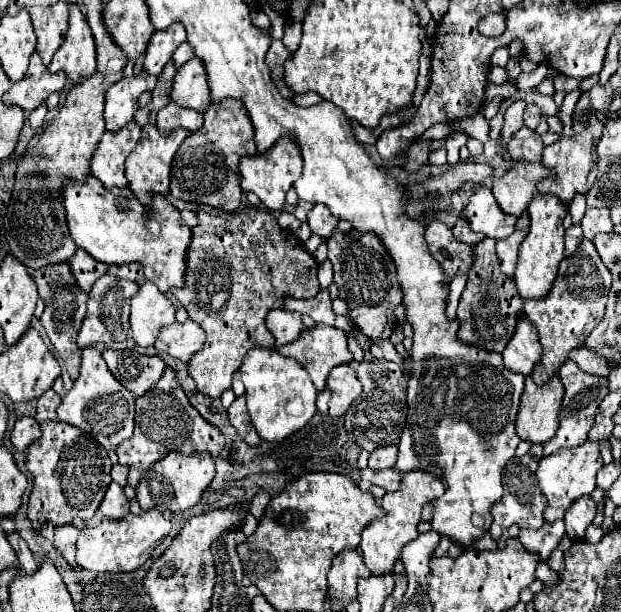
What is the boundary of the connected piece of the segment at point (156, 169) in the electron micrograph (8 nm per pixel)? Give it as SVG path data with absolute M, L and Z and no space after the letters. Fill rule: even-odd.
M153 124L143 126L141 130L141 140L137 144L137 148L129 154L127 158L127 180L129 180L129 188L131 192L137 196L137 200L151 208L153 196L155 194L169 194L169 172L171 172L171 160L177 152L177 148L183 144L183 140L189 136L189 132L173 132L171 136L159 136L159 130Z

